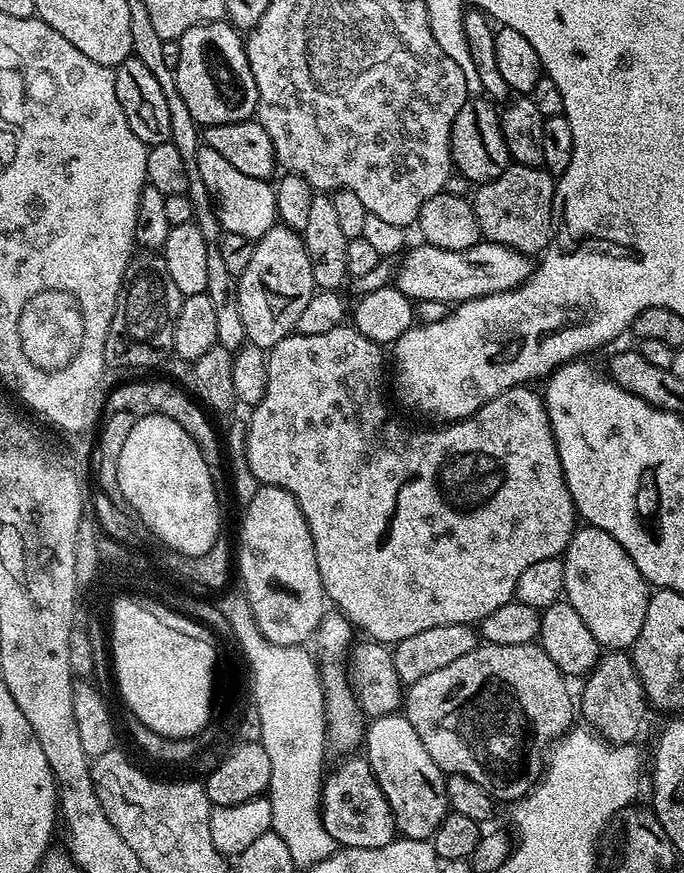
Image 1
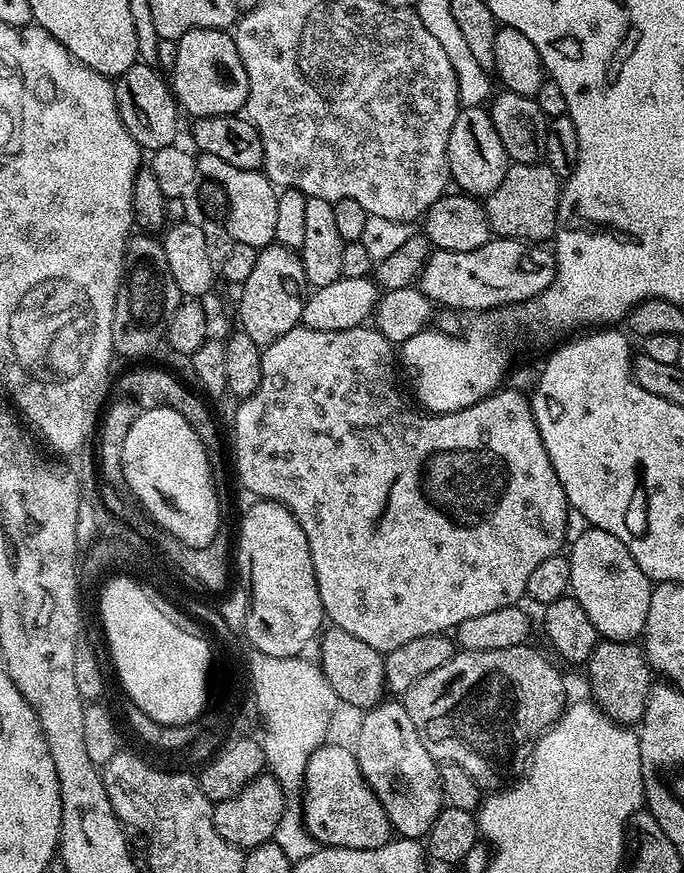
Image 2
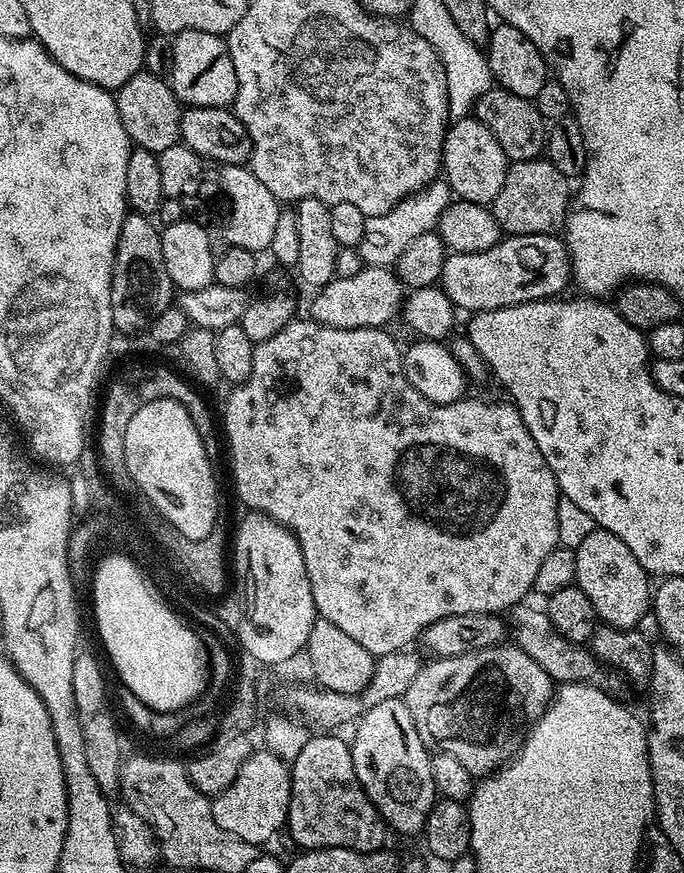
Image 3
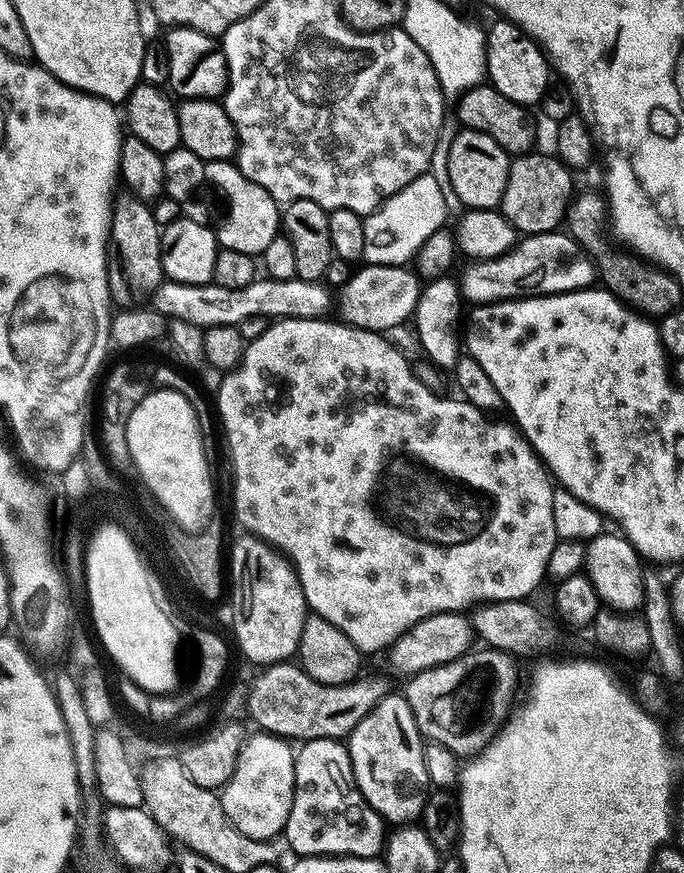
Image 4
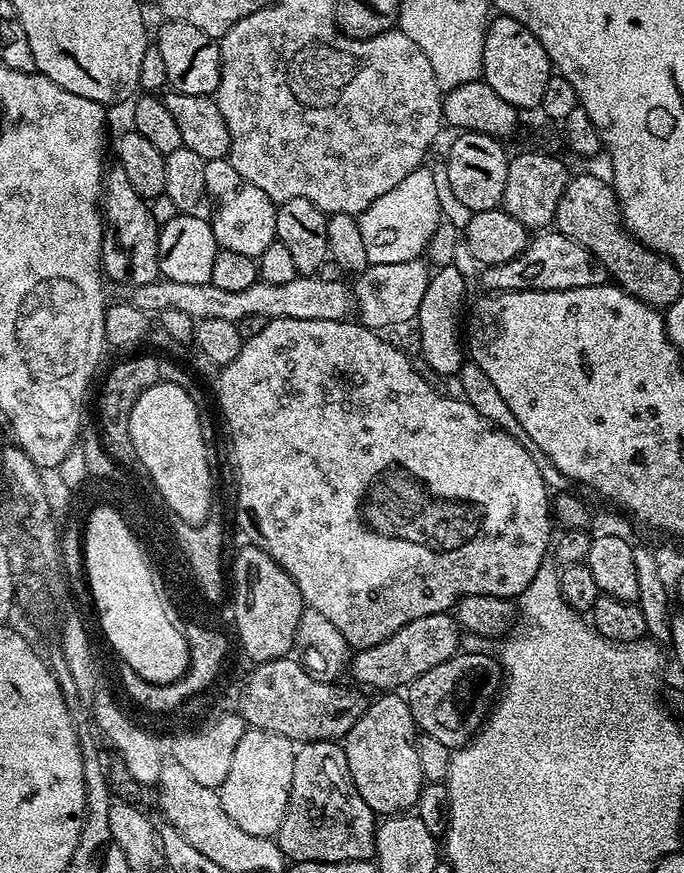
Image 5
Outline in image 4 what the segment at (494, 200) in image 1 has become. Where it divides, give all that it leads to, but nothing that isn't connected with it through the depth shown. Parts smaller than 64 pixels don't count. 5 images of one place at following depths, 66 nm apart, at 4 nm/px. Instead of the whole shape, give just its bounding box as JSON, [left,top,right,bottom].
[499,150,574,236]

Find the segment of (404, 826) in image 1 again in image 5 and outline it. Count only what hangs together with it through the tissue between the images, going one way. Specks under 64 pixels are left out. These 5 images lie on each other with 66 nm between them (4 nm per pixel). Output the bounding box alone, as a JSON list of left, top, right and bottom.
[342,694,425,818]

